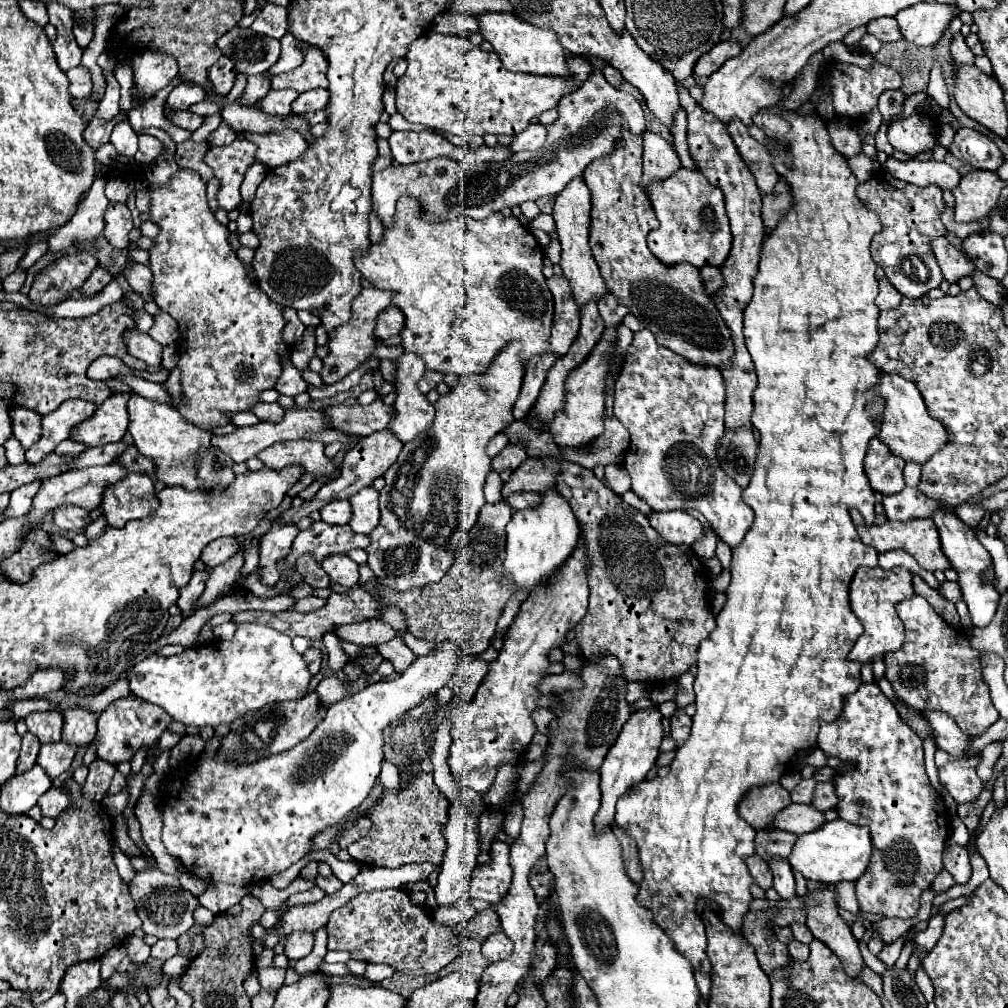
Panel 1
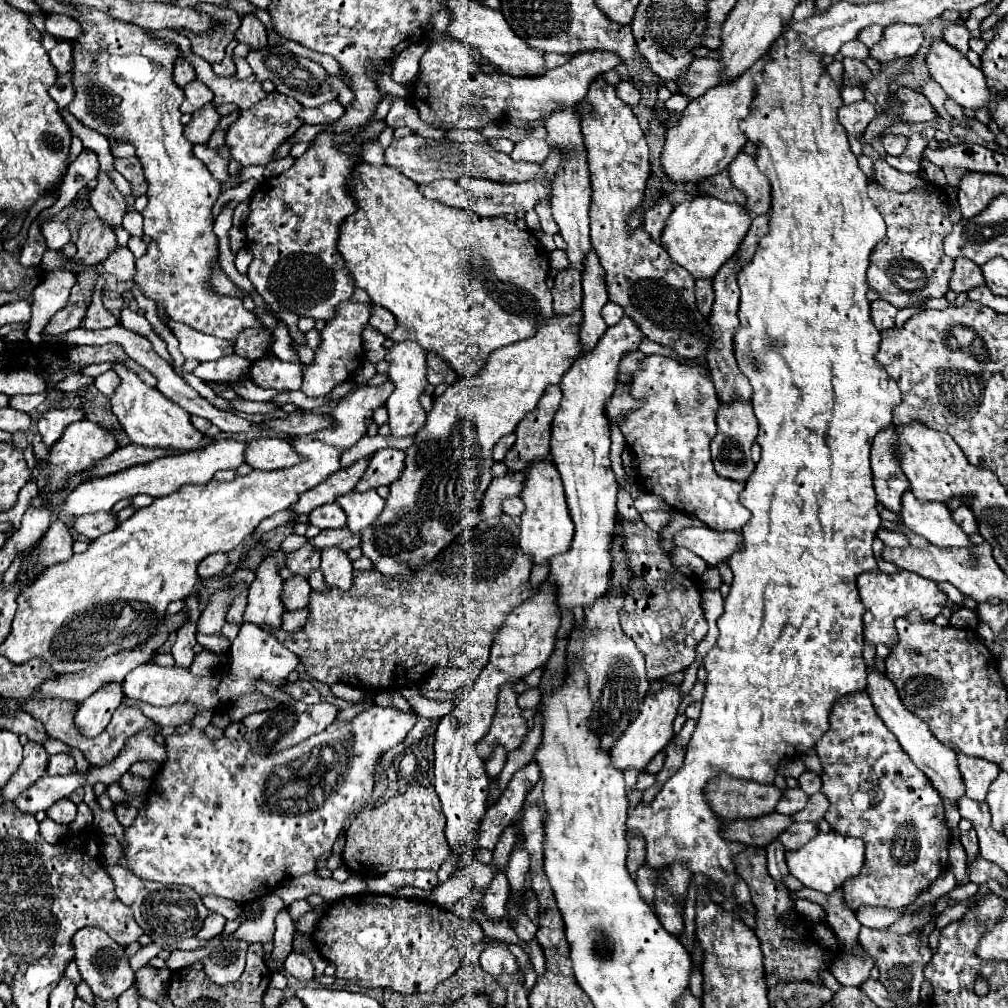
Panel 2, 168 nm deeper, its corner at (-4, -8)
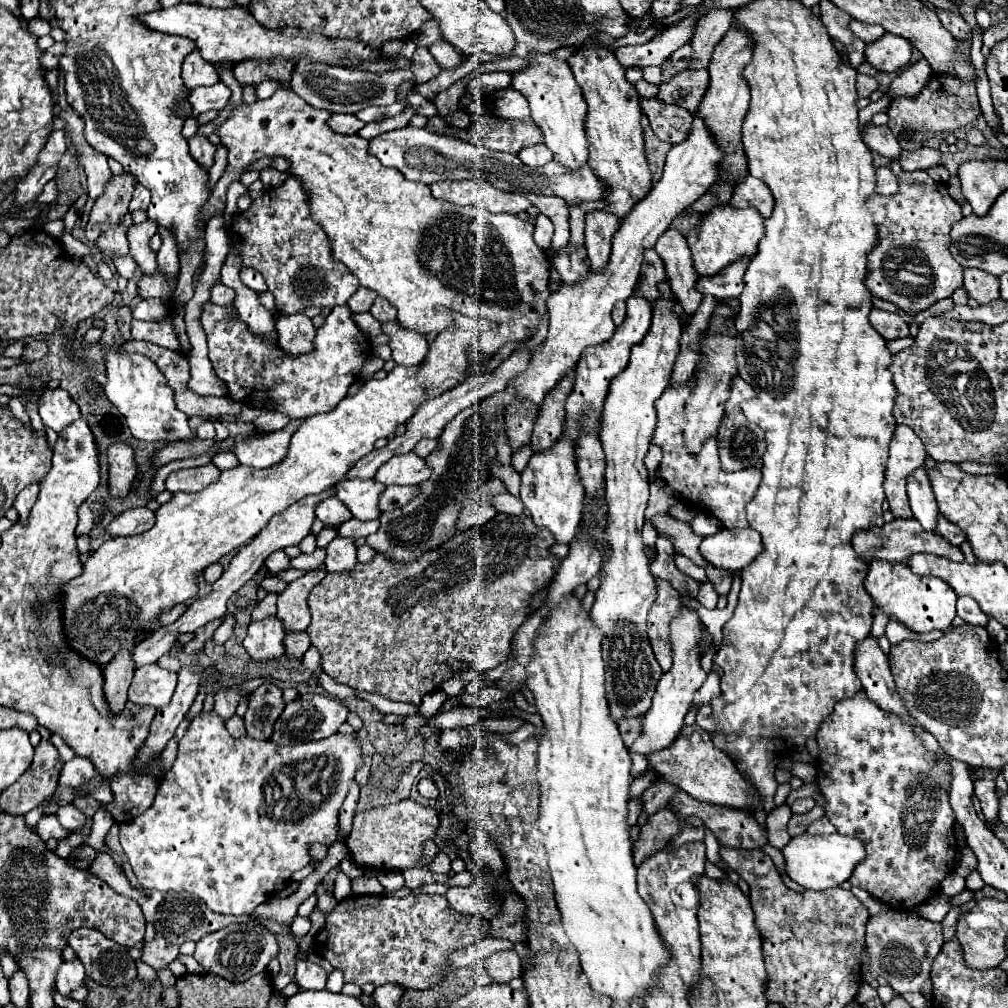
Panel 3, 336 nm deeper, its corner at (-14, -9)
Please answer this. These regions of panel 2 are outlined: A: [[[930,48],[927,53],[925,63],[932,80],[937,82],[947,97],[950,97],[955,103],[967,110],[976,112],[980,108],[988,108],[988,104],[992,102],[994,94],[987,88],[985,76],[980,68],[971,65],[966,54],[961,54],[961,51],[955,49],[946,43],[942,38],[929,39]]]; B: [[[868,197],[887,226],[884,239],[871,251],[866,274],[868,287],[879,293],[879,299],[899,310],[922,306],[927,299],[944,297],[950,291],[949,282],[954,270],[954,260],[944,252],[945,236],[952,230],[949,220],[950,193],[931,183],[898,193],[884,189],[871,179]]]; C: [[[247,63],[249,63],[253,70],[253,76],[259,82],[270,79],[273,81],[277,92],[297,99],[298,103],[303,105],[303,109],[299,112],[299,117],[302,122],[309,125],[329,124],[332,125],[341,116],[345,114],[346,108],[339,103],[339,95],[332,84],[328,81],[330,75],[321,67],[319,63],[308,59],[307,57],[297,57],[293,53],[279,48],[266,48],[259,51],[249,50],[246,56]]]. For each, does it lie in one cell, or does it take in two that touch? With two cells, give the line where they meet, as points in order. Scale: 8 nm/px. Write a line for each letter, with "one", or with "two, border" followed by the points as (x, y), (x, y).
A: one
B: one
C: two, border (337, 100), (334, 99), (314, 107), (304, 108)

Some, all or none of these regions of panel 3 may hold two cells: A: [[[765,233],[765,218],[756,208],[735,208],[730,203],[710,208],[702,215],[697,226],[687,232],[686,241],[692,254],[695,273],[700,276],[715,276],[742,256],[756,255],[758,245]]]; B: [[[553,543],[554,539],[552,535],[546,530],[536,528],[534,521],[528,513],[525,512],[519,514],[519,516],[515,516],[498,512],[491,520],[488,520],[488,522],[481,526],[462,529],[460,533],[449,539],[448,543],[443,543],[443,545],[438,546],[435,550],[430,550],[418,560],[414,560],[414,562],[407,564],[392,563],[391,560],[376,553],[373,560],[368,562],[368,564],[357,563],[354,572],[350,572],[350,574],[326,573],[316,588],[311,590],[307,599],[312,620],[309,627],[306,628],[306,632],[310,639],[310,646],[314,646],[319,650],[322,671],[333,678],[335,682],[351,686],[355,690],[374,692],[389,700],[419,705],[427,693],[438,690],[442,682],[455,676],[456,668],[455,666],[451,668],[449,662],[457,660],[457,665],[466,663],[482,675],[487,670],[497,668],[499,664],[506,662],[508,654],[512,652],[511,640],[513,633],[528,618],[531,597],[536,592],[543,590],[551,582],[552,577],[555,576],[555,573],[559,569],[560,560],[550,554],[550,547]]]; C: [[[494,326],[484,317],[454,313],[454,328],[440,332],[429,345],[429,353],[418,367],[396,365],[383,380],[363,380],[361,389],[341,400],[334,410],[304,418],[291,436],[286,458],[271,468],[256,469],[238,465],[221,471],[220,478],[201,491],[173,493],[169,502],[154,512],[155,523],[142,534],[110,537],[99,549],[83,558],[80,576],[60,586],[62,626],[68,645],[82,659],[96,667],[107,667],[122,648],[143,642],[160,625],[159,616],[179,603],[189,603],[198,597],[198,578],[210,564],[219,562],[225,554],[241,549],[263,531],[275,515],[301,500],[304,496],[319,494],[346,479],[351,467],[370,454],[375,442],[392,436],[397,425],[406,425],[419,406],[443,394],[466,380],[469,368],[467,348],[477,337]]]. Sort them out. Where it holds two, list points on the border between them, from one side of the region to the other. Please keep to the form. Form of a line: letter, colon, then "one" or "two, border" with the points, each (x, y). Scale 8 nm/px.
A: one
B: one
C: one

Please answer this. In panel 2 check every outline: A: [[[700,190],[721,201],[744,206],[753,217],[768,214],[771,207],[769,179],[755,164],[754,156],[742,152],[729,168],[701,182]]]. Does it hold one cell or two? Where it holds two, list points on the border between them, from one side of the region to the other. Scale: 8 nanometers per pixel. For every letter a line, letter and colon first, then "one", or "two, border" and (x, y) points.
A: two, border (727, 169), (728, 179), (731, 184), (740, 190), (745, 197), (745, 206)

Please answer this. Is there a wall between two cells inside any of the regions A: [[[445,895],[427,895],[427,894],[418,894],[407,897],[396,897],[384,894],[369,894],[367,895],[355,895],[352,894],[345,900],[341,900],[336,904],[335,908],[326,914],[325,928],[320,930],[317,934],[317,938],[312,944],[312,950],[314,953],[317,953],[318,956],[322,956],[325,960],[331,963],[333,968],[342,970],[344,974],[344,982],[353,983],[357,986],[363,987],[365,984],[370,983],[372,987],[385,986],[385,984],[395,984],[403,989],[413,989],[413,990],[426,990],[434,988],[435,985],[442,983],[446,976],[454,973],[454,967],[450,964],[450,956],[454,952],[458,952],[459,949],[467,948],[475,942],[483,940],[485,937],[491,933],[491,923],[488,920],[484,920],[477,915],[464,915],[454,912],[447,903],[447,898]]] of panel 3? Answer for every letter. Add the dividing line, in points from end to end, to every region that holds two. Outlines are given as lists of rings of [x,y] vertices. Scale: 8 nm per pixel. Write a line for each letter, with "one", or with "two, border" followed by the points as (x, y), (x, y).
A: one

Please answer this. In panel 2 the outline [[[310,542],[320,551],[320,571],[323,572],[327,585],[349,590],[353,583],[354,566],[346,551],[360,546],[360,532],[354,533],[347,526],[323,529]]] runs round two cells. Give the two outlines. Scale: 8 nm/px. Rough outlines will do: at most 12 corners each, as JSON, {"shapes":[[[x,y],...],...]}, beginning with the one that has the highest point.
{"shapes":[[[345,526],[323,529],[310,542],[318,551],[360,546],[360,532]],[[339,547],[320,551],[320,571],[328,586],[352,587],[354,566]]]}

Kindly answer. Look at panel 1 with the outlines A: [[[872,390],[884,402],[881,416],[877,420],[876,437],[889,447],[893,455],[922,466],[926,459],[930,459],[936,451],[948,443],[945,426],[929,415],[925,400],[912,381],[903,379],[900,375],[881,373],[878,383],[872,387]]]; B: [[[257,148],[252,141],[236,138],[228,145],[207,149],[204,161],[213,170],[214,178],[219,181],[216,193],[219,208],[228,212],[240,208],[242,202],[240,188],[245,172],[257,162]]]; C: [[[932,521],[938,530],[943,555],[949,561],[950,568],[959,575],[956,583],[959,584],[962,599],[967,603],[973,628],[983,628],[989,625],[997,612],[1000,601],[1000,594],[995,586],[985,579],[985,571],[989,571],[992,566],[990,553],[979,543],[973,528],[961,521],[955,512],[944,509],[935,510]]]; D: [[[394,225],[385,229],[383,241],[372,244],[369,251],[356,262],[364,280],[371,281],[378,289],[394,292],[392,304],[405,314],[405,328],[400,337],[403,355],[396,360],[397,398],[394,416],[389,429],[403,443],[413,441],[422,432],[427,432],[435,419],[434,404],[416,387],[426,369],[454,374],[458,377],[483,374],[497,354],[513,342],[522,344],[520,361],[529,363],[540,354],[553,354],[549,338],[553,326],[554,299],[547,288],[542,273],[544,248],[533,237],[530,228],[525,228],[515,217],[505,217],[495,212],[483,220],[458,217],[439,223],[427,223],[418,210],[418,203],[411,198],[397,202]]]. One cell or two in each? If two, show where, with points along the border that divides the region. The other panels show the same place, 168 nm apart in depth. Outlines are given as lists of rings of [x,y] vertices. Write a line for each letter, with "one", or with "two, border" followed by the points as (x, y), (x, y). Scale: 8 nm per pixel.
A: one
B: one
C: one
D: two, border (404, 352), (412, 351), (422, 360), (426, 368)

